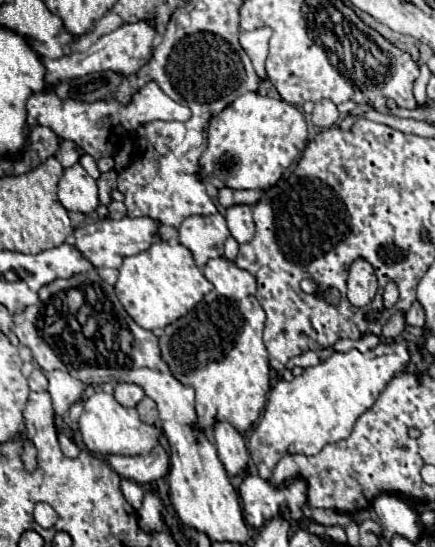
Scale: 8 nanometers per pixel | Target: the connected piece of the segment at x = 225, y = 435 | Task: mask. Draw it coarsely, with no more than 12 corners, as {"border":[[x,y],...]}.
{"border":[[228,422],[212,428],[218,456],[228,474],[242,474],[248,450]]}

